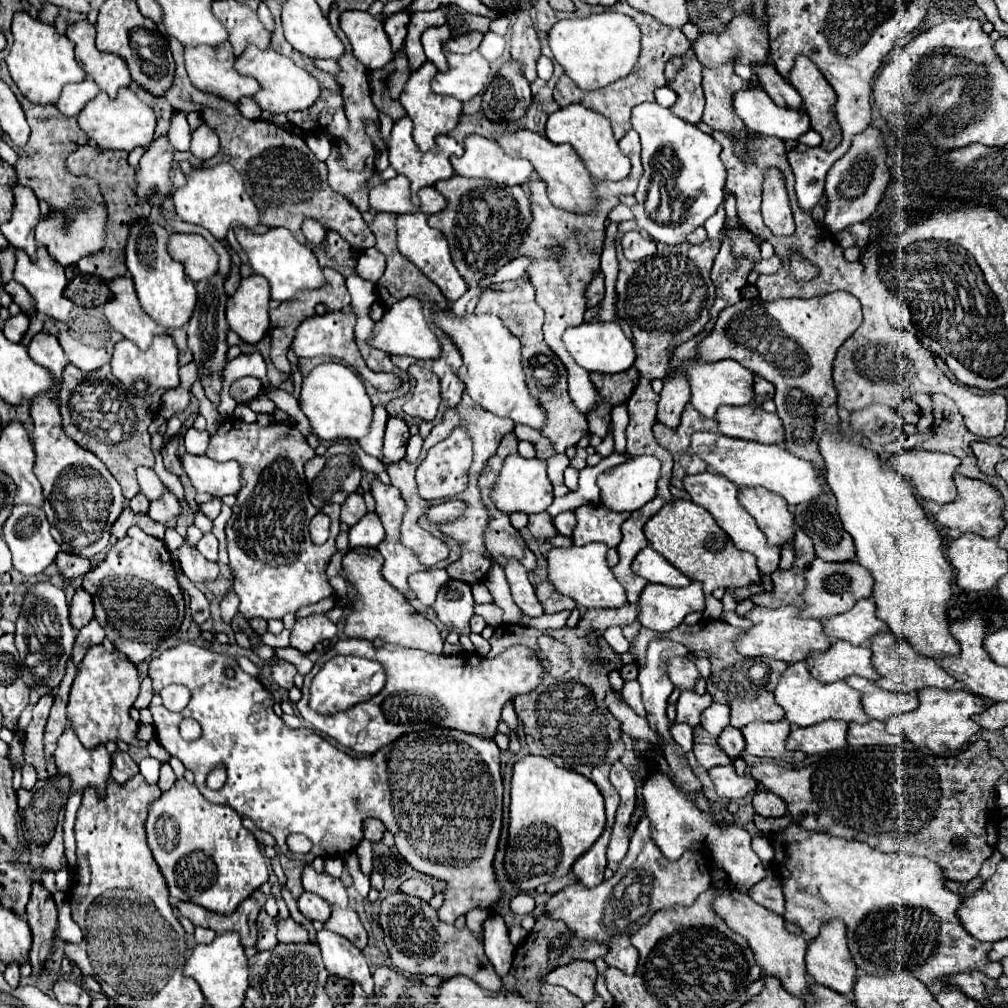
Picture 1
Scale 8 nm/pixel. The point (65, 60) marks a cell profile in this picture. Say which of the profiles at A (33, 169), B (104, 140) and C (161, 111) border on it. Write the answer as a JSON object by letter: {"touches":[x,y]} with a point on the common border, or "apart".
{"A":{"touches":[34,102]},"B":"apart","C":"apart"}

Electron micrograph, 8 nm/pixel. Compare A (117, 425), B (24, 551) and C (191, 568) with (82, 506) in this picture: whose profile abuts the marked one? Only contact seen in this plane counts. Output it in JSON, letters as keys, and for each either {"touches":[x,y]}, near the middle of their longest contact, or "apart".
{"A":{"touches":[79,444]},"B":{"touches":[49,529]},"C":"apart"}

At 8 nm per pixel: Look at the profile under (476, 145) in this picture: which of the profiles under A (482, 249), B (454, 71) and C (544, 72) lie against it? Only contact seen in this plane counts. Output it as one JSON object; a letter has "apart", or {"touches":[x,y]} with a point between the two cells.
{"A":{"touches":[474,177]},"B":"apart","C":"apart"}

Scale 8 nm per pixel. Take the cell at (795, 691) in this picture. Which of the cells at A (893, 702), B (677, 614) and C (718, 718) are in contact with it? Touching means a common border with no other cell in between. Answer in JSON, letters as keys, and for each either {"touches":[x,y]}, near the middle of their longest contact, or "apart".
{"A":{"touches":[860,698]},"B":"apart","C":"apart"}

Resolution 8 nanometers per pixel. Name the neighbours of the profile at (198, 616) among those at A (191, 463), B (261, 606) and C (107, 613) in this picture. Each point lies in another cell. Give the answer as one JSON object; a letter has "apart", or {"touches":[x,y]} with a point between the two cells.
{"A":"apart","B":"apart","C":{"touches":[178,581]}}

